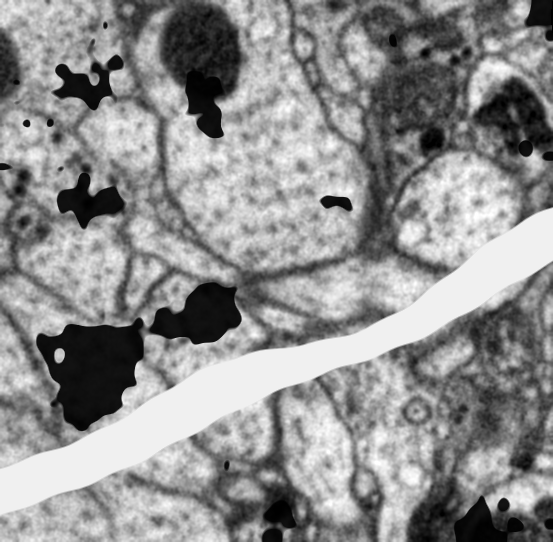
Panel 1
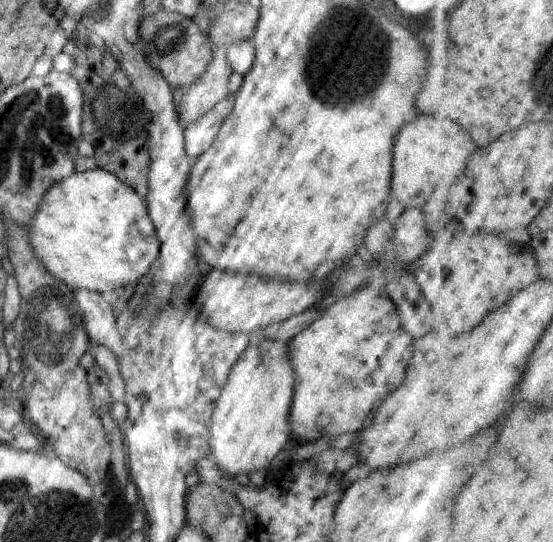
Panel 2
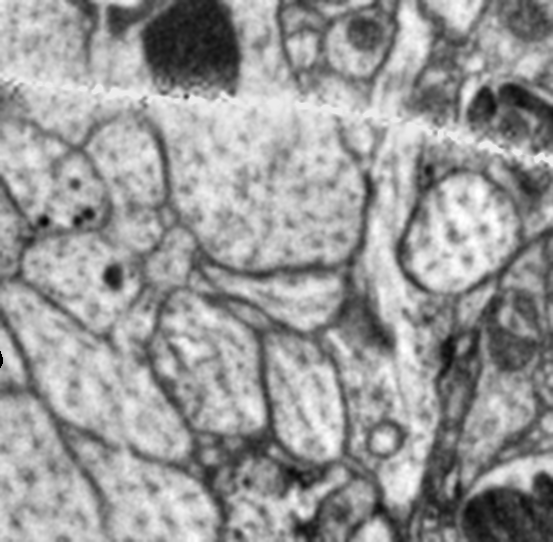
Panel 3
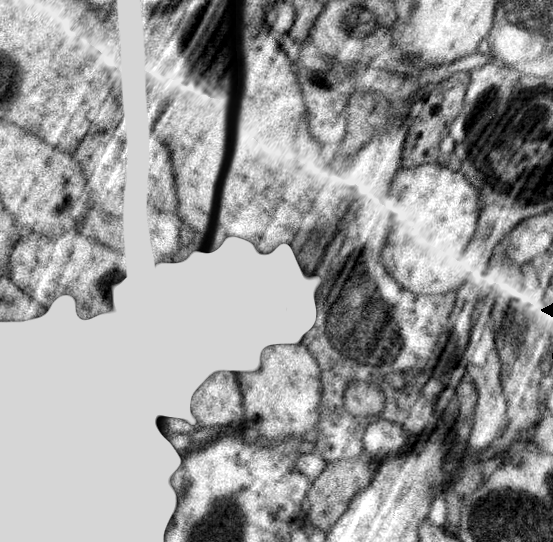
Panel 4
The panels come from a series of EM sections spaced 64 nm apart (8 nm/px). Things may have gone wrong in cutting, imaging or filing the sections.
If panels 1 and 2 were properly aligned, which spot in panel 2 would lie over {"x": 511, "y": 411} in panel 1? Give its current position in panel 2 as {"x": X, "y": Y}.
{"x": 51, "y": 391}

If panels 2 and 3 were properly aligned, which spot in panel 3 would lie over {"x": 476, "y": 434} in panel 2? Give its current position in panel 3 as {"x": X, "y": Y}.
{"x": 87, "y": 436}

